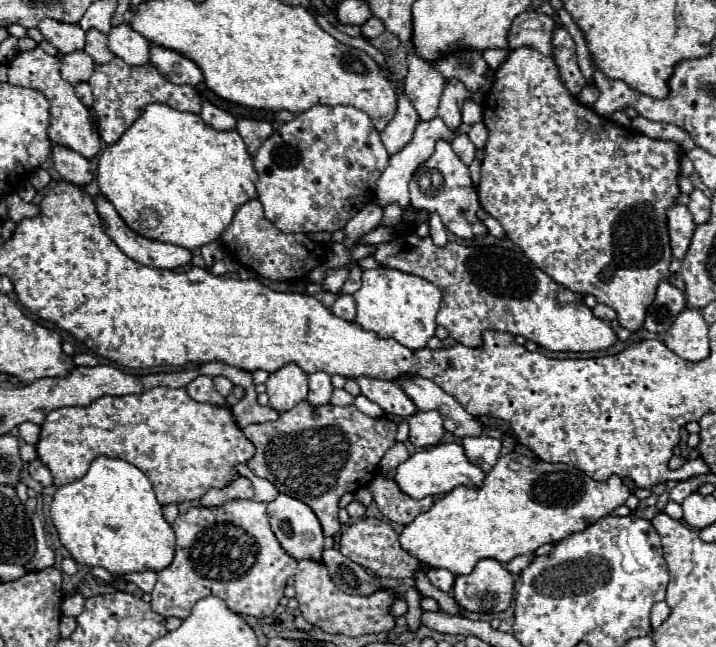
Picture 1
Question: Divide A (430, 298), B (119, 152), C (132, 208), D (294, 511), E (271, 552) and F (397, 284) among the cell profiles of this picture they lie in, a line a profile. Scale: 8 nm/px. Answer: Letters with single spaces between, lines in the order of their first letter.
A F
B C
D
E

